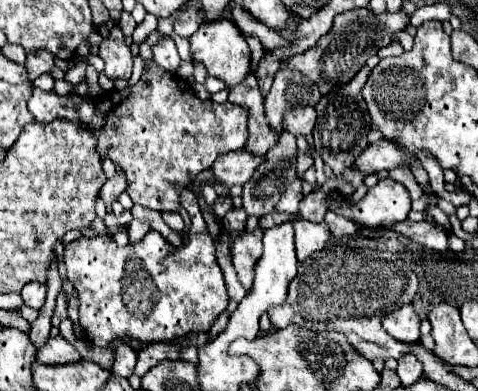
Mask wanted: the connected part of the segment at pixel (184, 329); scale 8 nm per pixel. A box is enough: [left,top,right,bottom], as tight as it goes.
[65,188,229,348]

